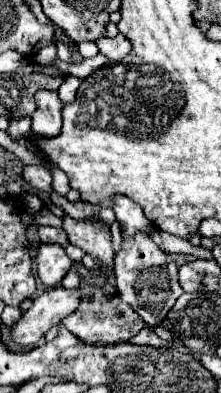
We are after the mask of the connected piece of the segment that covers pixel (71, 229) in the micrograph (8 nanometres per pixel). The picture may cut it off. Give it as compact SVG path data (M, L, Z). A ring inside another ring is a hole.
M70 216L62 218L62 228L68 234L68 240L82 248L86 254L100 258L102 268L100 272L106 278L112 278L112 266L114 266L114 252L112 252L112 236L110 230L104 228L100 222L76 222Z

